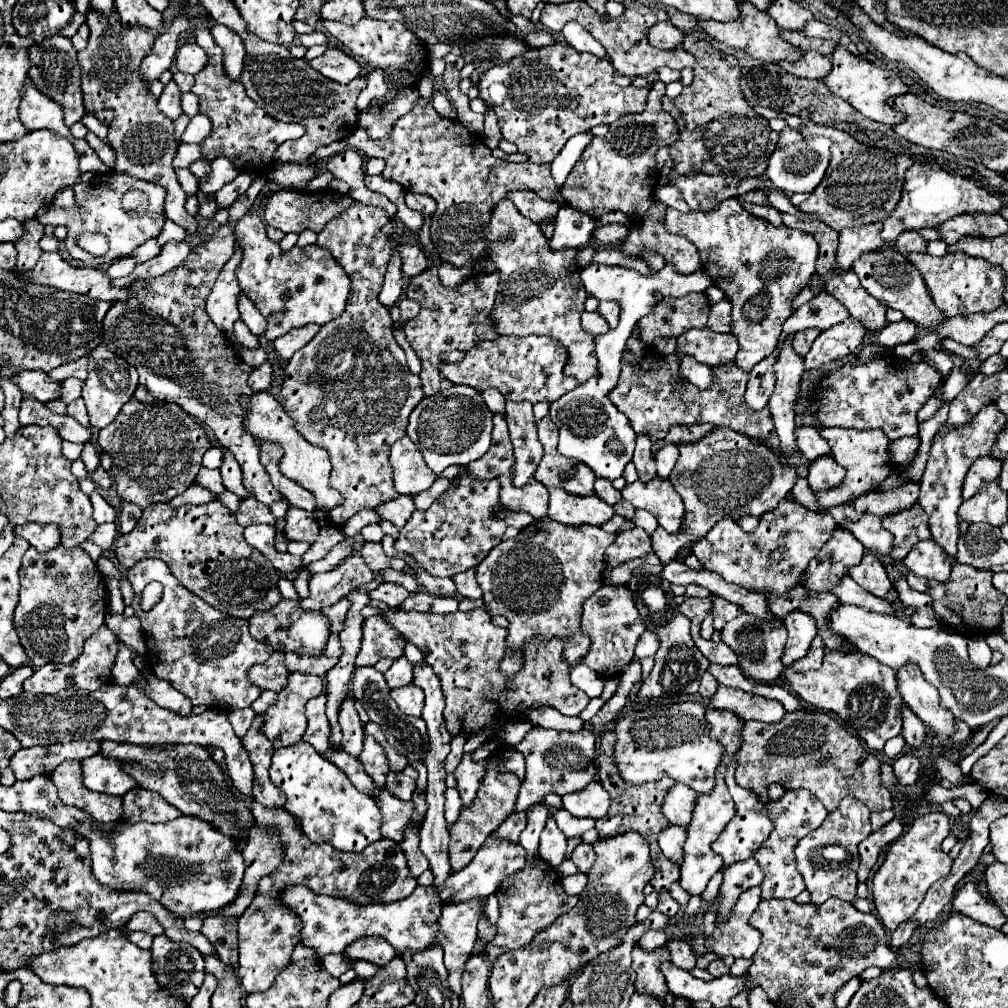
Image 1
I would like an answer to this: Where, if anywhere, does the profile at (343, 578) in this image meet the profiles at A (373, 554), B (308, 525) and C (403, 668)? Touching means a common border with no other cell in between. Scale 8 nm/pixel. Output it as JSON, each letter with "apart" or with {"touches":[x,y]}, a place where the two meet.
{"A":{"touches":[365,563]},"B":"apart","C":"apart"}

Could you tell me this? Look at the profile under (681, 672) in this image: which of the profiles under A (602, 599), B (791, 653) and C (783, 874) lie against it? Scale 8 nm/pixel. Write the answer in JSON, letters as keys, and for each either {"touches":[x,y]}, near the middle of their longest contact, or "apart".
{"A":{"touches":[636,607]},"B":"apart","C":"apart"}

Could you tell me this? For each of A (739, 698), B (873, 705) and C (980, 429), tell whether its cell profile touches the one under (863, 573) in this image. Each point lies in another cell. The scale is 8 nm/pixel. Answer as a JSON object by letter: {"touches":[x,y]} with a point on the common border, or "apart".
{"A":"apart","B":"apart","C":"apart"}

